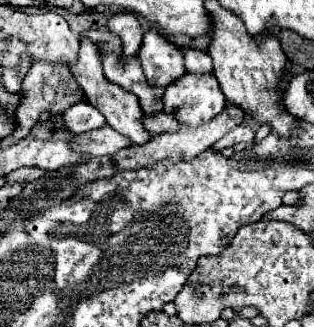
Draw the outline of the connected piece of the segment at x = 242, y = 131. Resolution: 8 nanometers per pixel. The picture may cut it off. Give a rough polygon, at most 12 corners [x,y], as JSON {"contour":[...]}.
{"contour":[[238,125],[228,131],[212,151],[222,151],[236,143],[248,143],[254,139],[254,129]]}

